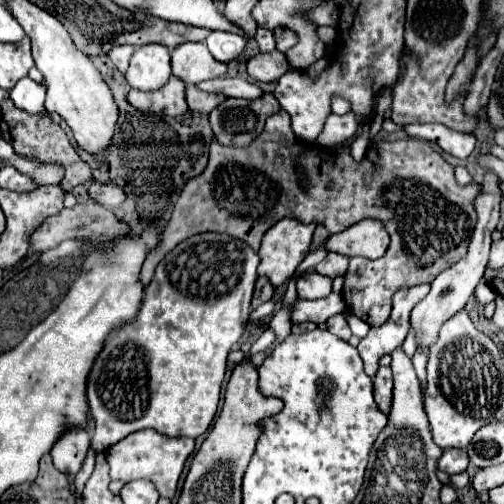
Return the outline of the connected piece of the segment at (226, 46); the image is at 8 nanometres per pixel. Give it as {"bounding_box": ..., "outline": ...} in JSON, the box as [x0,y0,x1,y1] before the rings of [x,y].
{"bounding_box":[206,31,246,63],"outline":[[[212,31],[206,39],[206,45],[208,45],[210,53],[214,55],[214,59],[218,59],[222,63],[230,63],[244,51],[246,41],[244,41],[244,37],[240,37],[236,33]]]}

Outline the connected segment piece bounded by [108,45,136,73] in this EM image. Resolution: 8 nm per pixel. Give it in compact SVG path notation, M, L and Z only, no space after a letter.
M118 45L118 47L110 49L108 57L114 61L114 65L120 69L120 73L126 73L126 69L128 69L128 61L130 61L134 49L136 49L136 47L130 47L130 45Z

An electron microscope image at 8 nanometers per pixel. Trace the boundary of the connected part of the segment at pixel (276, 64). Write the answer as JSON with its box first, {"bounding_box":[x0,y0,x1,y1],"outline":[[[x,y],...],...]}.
{"bounding_box":[248,51,290,83],"outline":[[[280,51],[260,53],[248,61],[248,75],[258,83],[278,81],[288,69],[290,69],[290,63],[286,55]]]}

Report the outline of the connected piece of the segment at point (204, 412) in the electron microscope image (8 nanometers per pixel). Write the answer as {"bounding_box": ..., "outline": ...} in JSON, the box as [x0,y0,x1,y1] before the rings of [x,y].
{"bounding_box":[86,231,260,451],"outline":[[[212,231],[192,235],[166,253],[146,289],[138,315],[106,343],[90,369],[86,399],[96,421],[92,435],[92,447],[96,451],[106,451],[126,435],[146,427],[168,437],[192,439],[200,437],[210,427],[218,411],[228,353],[242,337],[250,319],[258,263],[260,257],[252,247],[240,239]]]}

